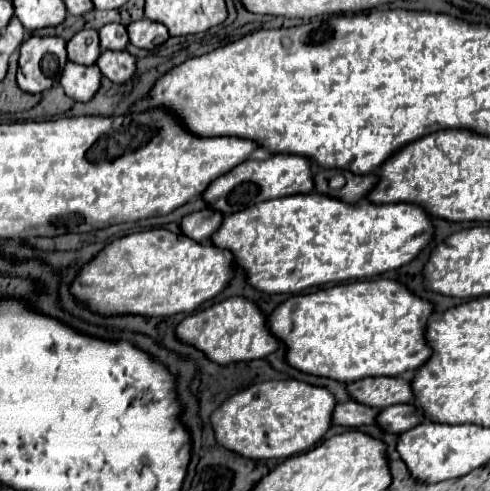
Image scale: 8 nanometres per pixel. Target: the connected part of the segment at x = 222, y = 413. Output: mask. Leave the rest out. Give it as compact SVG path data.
M297 380L253 384L227 398L209 416L215 440L225 450L253 460L289 458L317 444L331 426L335 398L329 390Z

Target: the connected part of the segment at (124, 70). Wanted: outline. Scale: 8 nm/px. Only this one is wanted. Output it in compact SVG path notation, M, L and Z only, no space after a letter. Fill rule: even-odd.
M127 50L101 52L95 64L99 66L101 74L107 76L115 84L123 84L135 74L135 56L131 56Z

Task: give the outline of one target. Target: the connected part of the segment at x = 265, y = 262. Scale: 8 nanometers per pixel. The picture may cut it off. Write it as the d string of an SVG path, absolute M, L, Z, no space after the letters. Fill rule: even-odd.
M311 192L259 202L241 212L225 216L211 236L213 246L233 254L237 268L245 272L251 288L263 294L299 294L313 286L339 284L351 278L371 278L411 262L433 238L431 216L415 204L345 204L341 200Z

